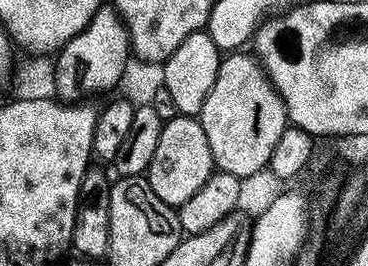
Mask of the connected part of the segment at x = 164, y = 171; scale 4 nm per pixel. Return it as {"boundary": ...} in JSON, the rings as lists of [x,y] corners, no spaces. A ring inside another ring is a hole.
{"boundary":[[[179,116],[163,121],[156,152],[144,177],[152,184],[152,192],[156,192],[164,204],[177,208],[184,204],[184,200],[200,192],[204,180],[208,180],[215,169],[212,148],[208,148],[208,136],[204,136],[201,121],[194,116]]]}

